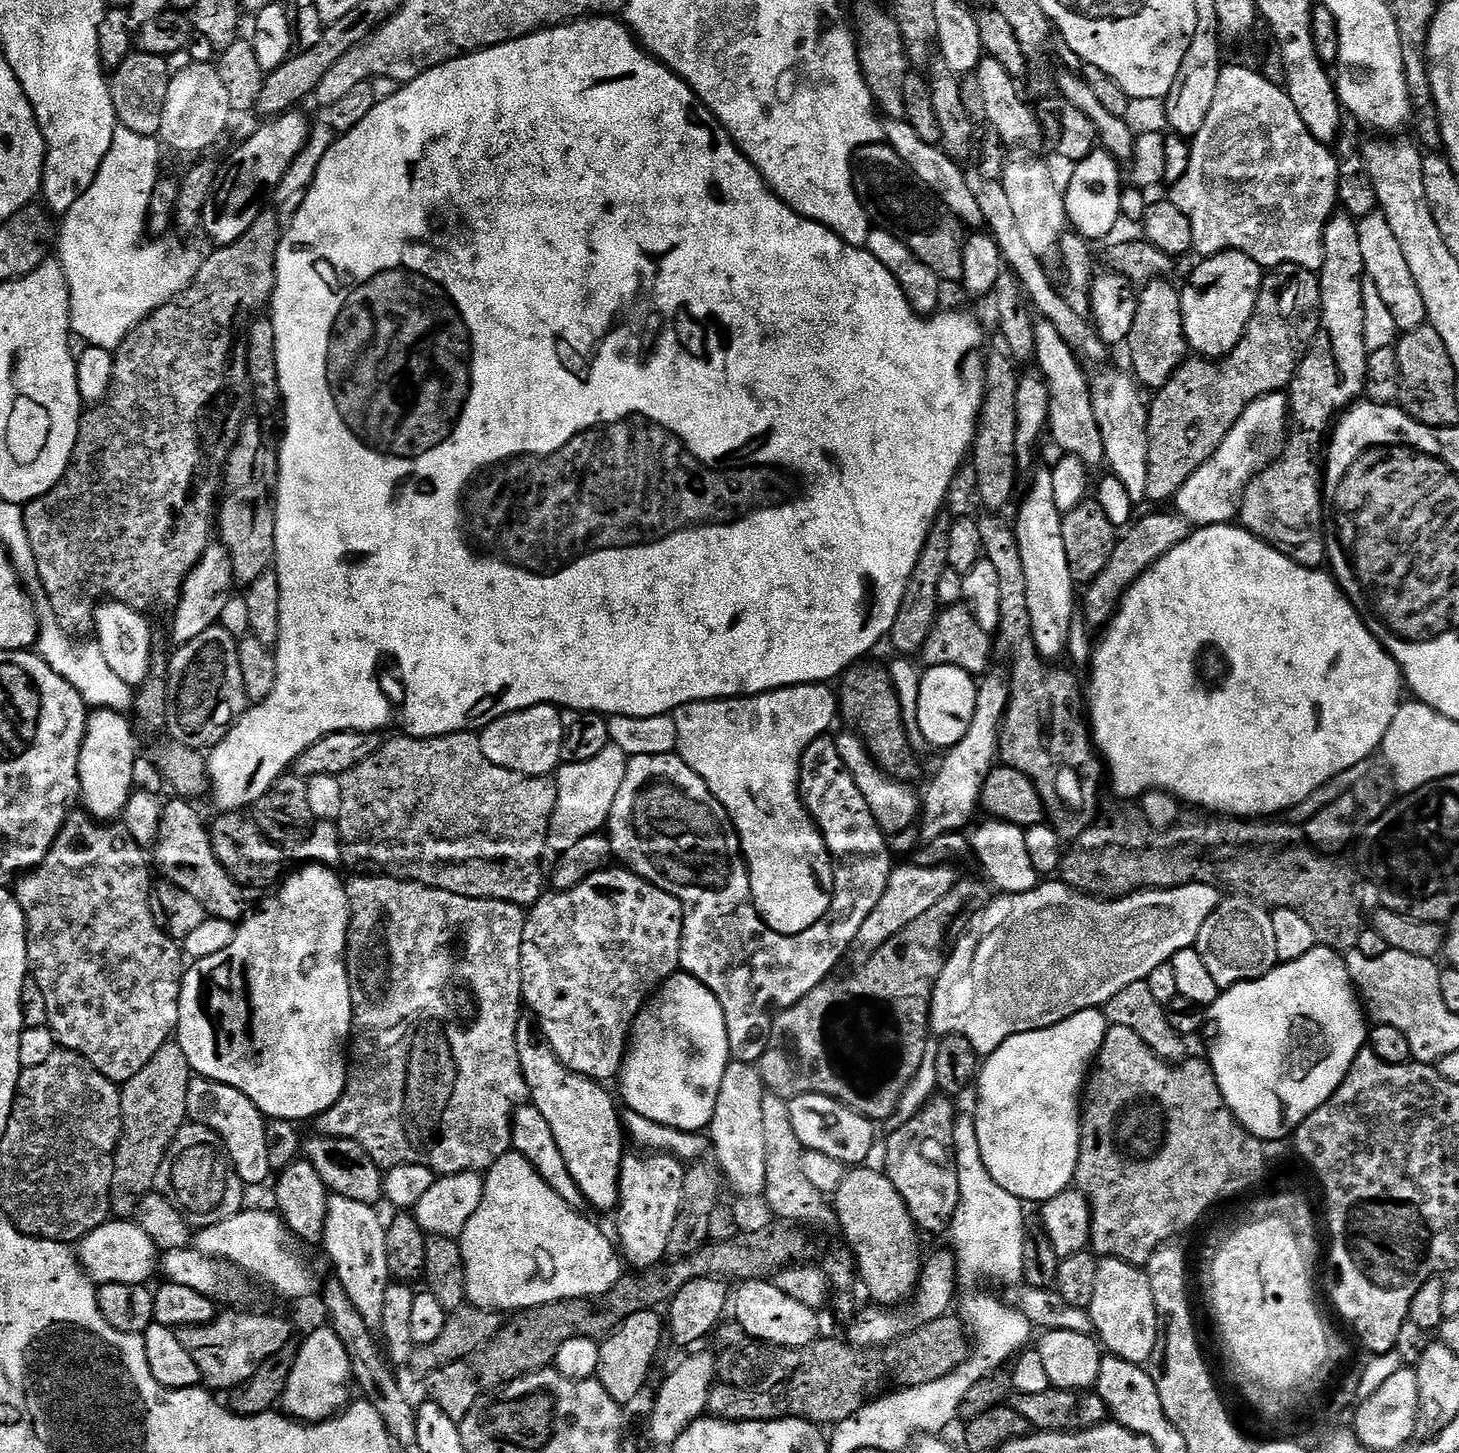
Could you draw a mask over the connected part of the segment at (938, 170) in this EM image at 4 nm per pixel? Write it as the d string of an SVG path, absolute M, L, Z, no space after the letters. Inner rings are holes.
M889 120L884 123L885 141L891 145L892 149L898 154L909 169L916 176L917 181L923 187L932 188L933 192L938 194L939 200L943 207L951 210L961 223L967 229L981 228L985 225L982 210L976 201L974 194L970 191L969 183L966 182L965 171L957 162L949 158L944 150L937 145L932 145L922 141L914 128L906 120Z

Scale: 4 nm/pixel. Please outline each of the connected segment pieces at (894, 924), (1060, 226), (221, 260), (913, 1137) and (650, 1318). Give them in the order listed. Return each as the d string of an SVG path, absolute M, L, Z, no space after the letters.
M909 862L905 868L893 867L886 886L886 894L882 894L878 906L874 906L874 910L866 918L866 922L862 922L856 935L855 947L861 948L864 954L874 953L883 944L890 942L890 938L894 938L894 934L906 930L906 926L910 926L910 922L922 918L922 914L926 914L926 910L931 910L938 901L946 898L946 894L950 894L950 890L958 879L958 873L954 869L955 867L947 864L924 868L915 862Z
M1016 156L1013 160L1011 157L1005 163L1002 183L1006 198L1010 198L1010 206L1014 209L1014 218L1018 218L1018 226L1030 250L1034 250L1036 256L1048 258L1051 252L1057 251L1061 237L1069 227L1061 185L1056 185L1051 170L1032 156Z
M228 248L212 250L200 261L200 269L192 279L191 286L176 295L171 302L163 304L156 312L150 313L145 320L132 331L129 336L115 349L112 362L112 384L108 387L108 395L99 406L83 413L80 421L78 442L74 446L72 460L63 478L53 486L47 494L39 496L23 505L24 525L30 538L30 550L34 550L36 559L36 575L38 584L44 587L48 595L48 604L52 607L51 615L62 626L62 630L73 638L88 638L93 635L96 606L104 601L125 604L135 610L151 614L155 608L171 609L180 599L180 591L184 588L186 578L194 570L196 563L204 557L214 536L214 525L218 520L218 501L222 496L222 477L228 463L228 456L236 441L240 439L240 431L244 425L245 413L228 412L232 404L228 399L236 392L239 384L248 384L248 349L246 347L246 329L260 312L272 303L272 295L276 289L276 253Z
M943 1094L934 1095L931 1100L928 1100L922 1106L920 1112L914 1114L901 1128L891 1129L890 1135L892 1137L889 1138L888 1149L884 1152L883 1171L890 1178L890 1182L894 1182L894 1190L898 1190L898 1194L902 1194L902 1202L906 1202L906 1206L912 1215L912 1221L921 1233L947 1233L952 1227L952 1219L958 1210L960 1191L958 1190L958 1174L956 1173L954 1156L950 1151L949 1145L945 1141L944 1145L936 1137L947 1137L949 1135L950 1129L958 1115L958 1109L952 1104L955 1103L949 1097Z
M656 1310L630 1314L630 1318L623 1320L609 1336L604 1337L600 1344L595 1379L606 1386L606 1394L610 1394L610 1398L617 1400L621 1406L628 1406L643 1390L663 1340L666 1340L666 1324L661 1313Z

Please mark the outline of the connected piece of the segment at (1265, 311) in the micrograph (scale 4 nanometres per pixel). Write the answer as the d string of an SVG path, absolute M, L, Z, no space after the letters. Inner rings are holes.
M1284 264L1280 268L1274 268L1269 271L1264 278L1264 283L1260 285L1260 293L1258 294L1258 302L1254 314L1250 318L1250 322L1246 326L1246 330L1242 334L1242 338L1238 342L1238 346L1231 354L1219 360L1210 360L1207 358L1188 358L1177 369L1175 374L1164 383L1164 387L1155 393L1156 396L1150 400L1148 408L1148 473L1146 474L1146 497L1149 501L1153 500L1153 505L1164 506L1167 502L1175 501L1178 490L1182 490L1182 486L1186 486L1186 478L1190 478L1190 474L1194 474L1194 470L1198 470L1198 466L1202 466L1208 459L1218 450L1218 446L1222 446L1222 442L1226 438L1226 434L1230 434L1230 430L1238 422L1238 418L1242 418L1242 414L1250 407L1253 402L1260 400L1263 396L1268 396L1272 392L1284 392L1291 385L1292 377L1296 373L1296 369L1300 365L1300 361L1307 355L1308 349L1312 342L1316 339L1316 333L1320 328L1321 314L1321 288L1320 278L1317 273L1306 270L1297 264Z

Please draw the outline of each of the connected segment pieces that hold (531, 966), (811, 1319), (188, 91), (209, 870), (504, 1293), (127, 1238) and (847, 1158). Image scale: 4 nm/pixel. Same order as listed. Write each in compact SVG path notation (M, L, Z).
M609 867L602 872L596 872L590 878L586 878L578 886L574 886L569 892L555 890L541 895L535 904L531 905L524 922L522 934L522 958L520 959L520 994L523 1003L533 1012L535 1023L548 1040L548 1045L554 1050L554 1054L565 1066L580 1076L586 1076L597 1082L615 1081L624 1066L624 1053L628 1046L628 1038L632 1030L632 1023L640 1009L644 1007L646 998L651 997L656 989L664 981L671 978L680 968L680 947L684 937L684 907L680 905L678 897L662 890L658 885L651 884L649 880L643 880L631 870L623 867Z
M749 1280L741 1283L734 1292L734 1312L745 1337L765 1344L777 1344L783 1348L801 1348L810 1346L821 1335L820 1324L816 1321L817 1309L802 1306L790 1294L782 1294L775 1283L768 1280Z
M189 63L180 73L173 75L159 116L161 128L158 136L167 147L169 144L176 152L200 152L210 147L227 130L228 119L234 116L219 67Z
M172 798L172 801L164 804L164 817L160 820L160 839L154 845L156 860L160 863L160 876L196 898L209 917L239 921L245 915L241 885L218 862L212 849L209 825L206 820L204 824L203 818L196 813L196 807L195 803L183 798Z
M510 1150L498 1158L487 1169L482 1200L458 1238L466 1270L467 1303L501 1314L515 1314L559 1300L601 1296L610 1291L622 1275L621 1253L610 1236L608 1241L607 1234L584 1214L560 1198L522 1153Z
M112 1218L108 1223L98 1226L78 1244L78 1256L83 1267L97 1285L101 1284L148 1284L151 1276L158 1272L158 1249L142 1230L140 1225L128 1218Z
M807 1092L788 1100L790 1122L794 1122L794 1134L807 1151L826 1154L845 1166L860 1166L872 1152L876 1140L873 1121L867 1120L845 1104L817 1092Z

